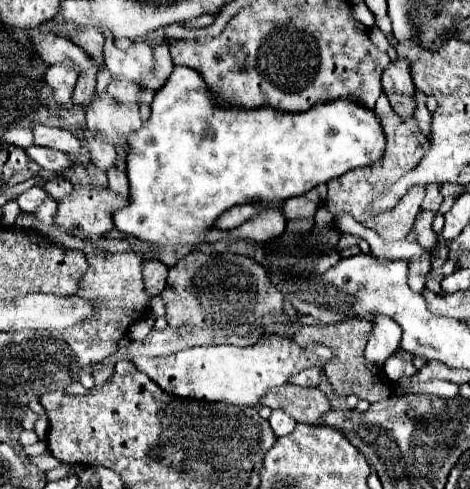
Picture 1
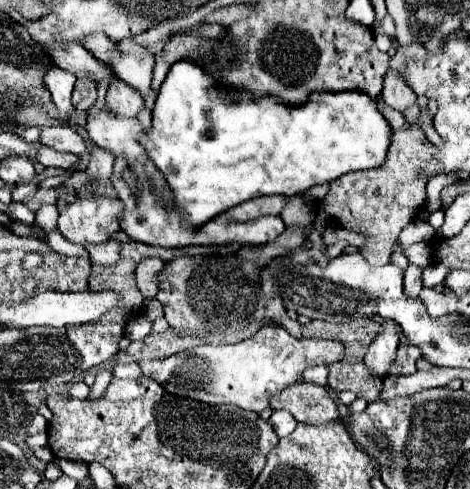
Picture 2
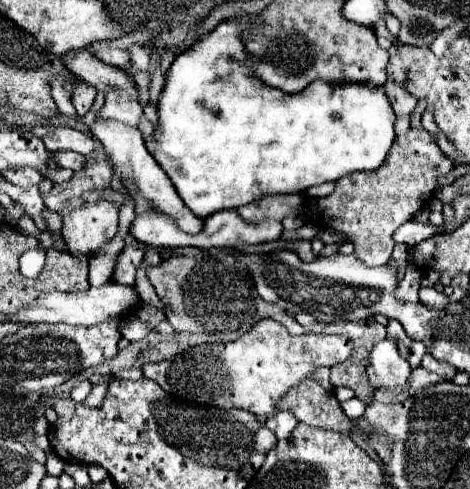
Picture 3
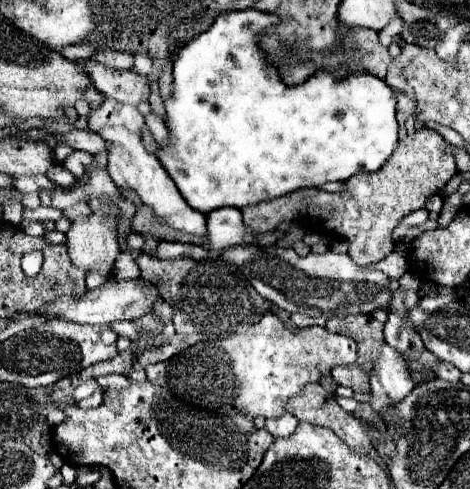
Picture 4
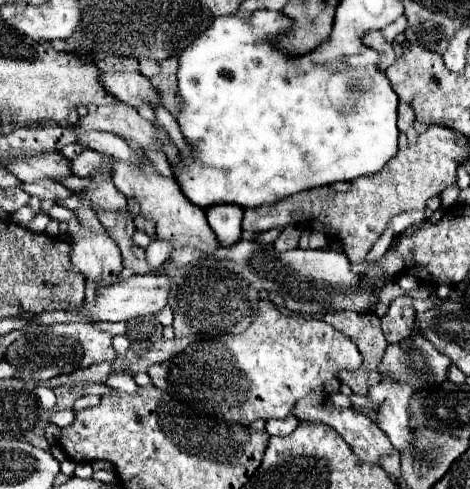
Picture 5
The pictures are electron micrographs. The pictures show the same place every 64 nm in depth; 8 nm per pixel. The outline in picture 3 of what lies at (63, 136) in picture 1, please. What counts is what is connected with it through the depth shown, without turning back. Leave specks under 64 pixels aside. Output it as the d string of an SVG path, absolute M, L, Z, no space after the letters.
M56 128L54 132L48 132L44 138L44 146L50 152L58 152L58 150L72 150L78 154L92 154L96 150L96 140L88 138L86 134L74 130L74 128Z

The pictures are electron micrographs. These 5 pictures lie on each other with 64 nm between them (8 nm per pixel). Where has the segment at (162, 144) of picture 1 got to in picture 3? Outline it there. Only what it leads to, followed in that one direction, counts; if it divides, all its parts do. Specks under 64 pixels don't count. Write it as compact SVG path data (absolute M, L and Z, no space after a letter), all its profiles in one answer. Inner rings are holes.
M246 16L220 22L210 34L202 36L190 50L182 52L172 62L158 100L158 126L146 142L148 152L160 168L170 174L182 202L200 220L220 210L236 210L268 194L300 194L310 186L336 182L352 172L376 170L396 138L394 112L384 88L368 88L366 84L326 84L318 80L304 92L288 96L256 80L248 72L250 60L240 40L242 24L254 18L256 16ZM154 208L144 214L136 214L130 224L130 234L142 244L156 248L188 246L188 234L182 232L170 216L164 216Z

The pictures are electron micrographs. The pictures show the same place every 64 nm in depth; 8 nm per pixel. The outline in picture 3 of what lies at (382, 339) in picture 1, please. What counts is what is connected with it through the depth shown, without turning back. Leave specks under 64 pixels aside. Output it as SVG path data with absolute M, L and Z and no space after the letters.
M380 340L368 356L368 376L376 388L400 390L406 386L410 366L400 358L394 340Z

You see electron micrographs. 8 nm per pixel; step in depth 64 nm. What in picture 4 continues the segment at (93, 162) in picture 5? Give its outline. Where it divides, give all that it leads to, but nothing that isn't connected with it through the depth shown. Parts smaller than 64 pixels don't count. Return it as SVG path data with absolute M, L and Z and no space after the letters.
M72 152L64 162L62 162L62 166L64 168L68 168L76 178L80 178L88 168L90 168L90 164L94 162L94 156L92 154L88 154L88 152Z

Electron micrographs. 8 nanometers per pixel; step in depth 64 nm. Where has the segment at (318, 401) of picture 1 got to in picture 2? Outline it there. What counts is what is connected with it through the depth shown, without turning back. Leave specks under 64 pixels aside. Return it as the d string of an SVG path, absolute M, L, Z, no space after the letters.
M296 382L270 400L272 410L286 410L304 424L328 424L338 420L338 410L328 390L316 384Z

